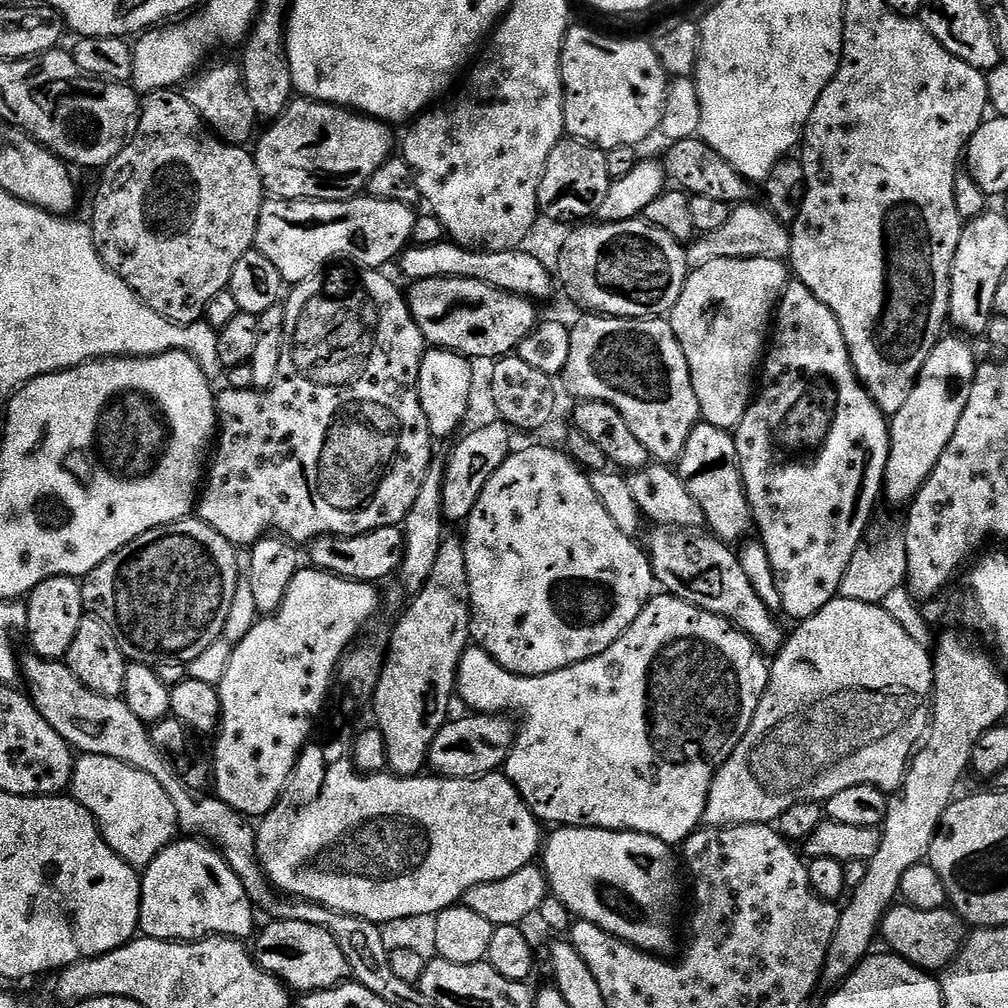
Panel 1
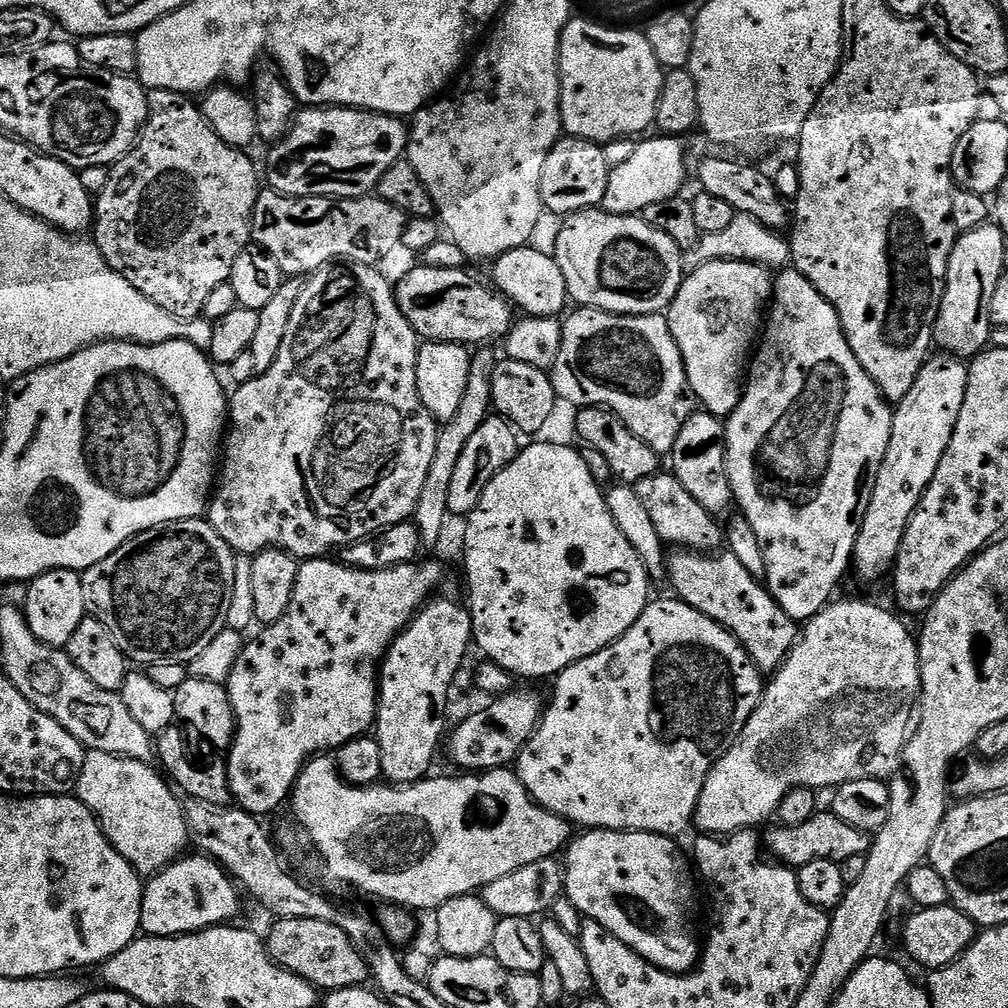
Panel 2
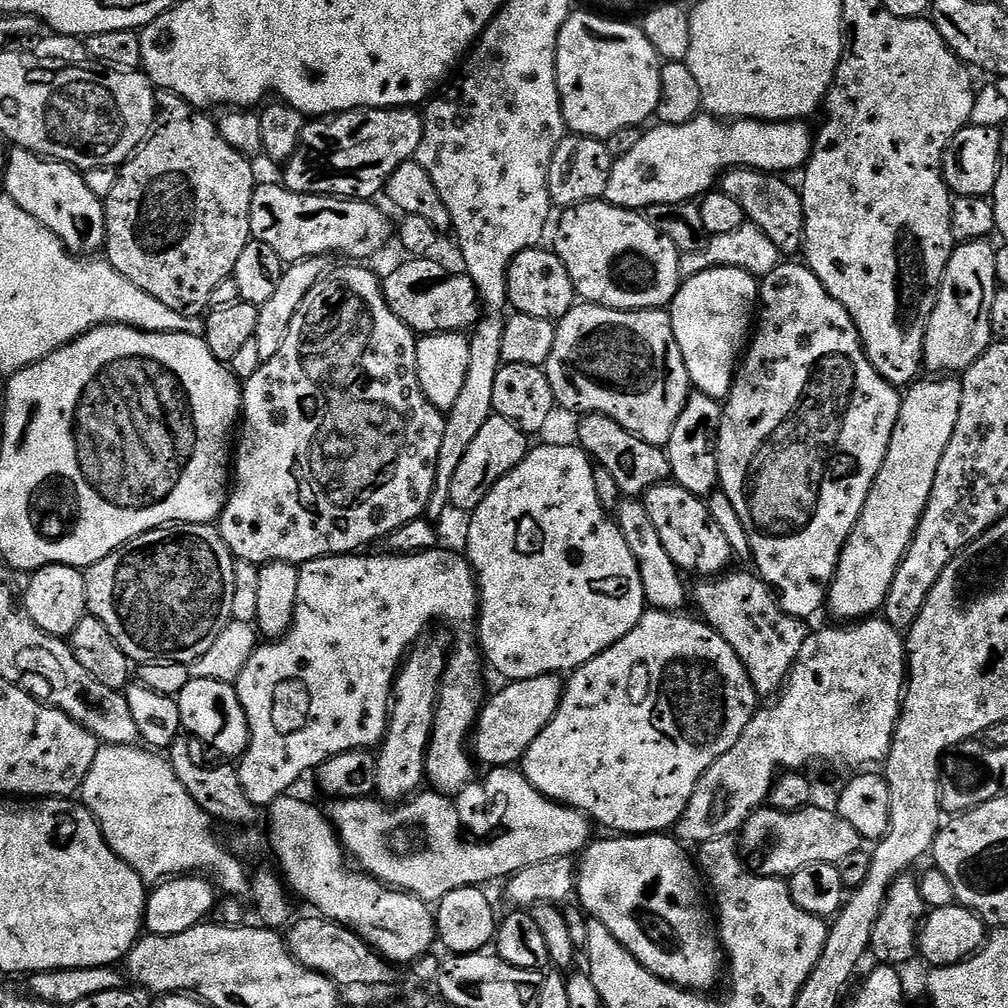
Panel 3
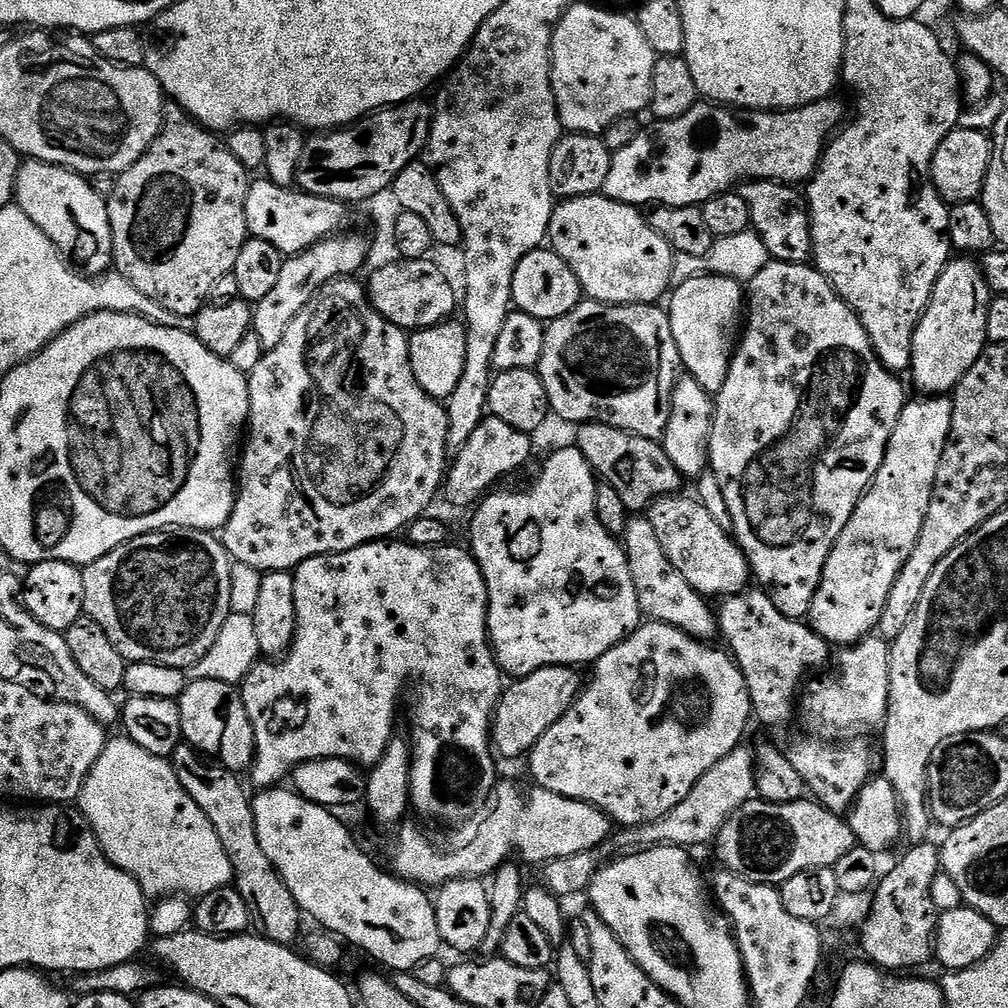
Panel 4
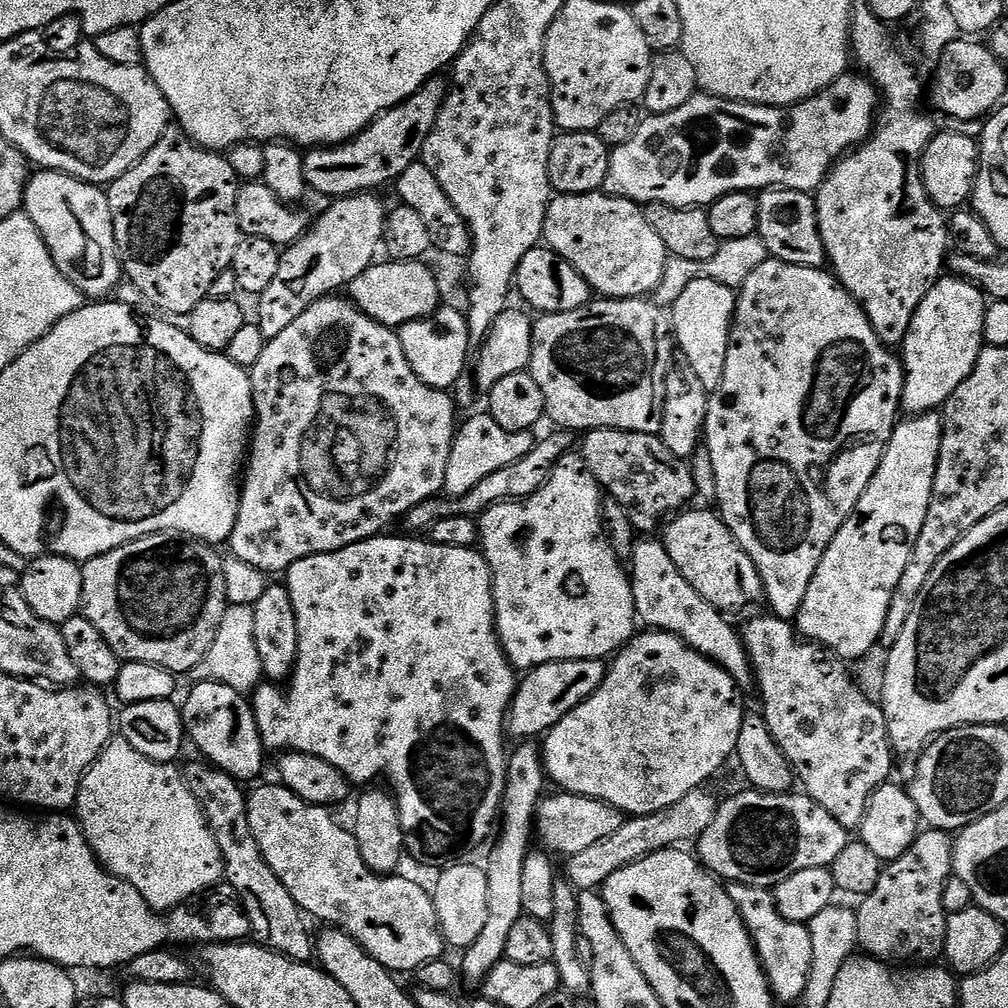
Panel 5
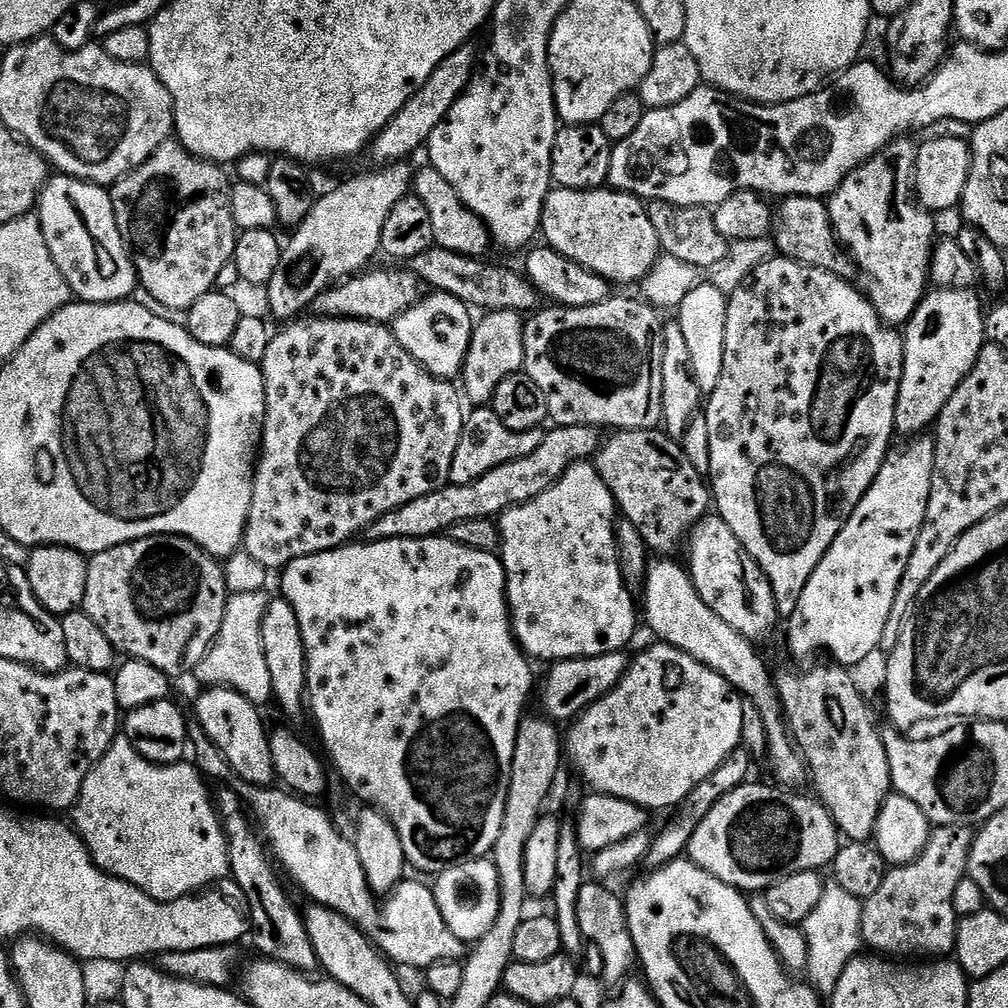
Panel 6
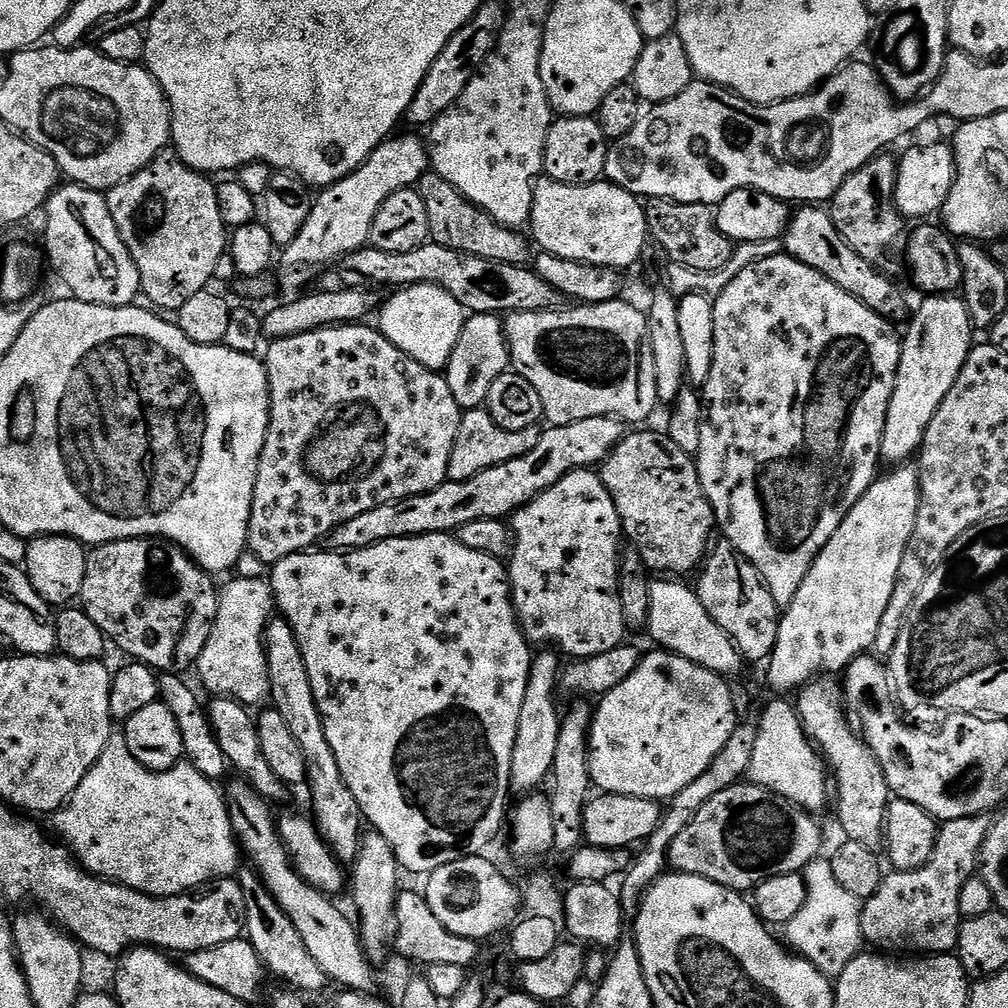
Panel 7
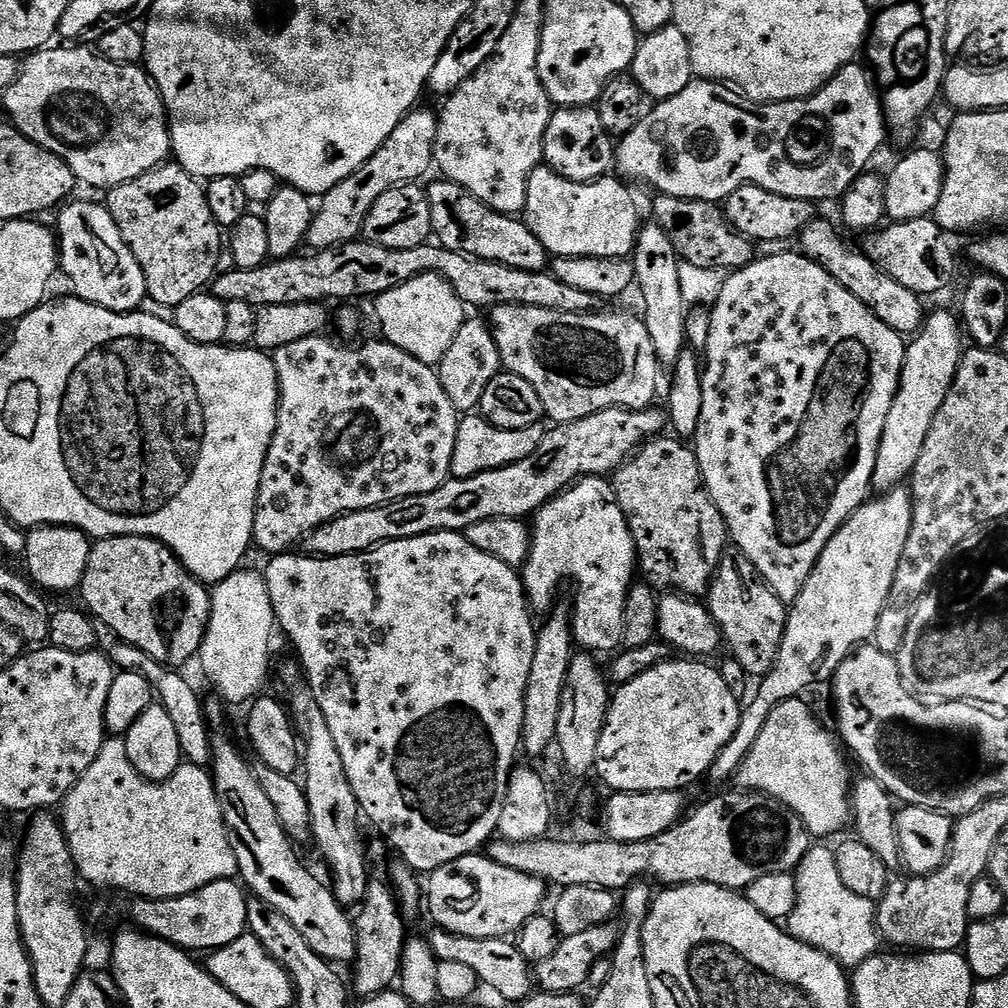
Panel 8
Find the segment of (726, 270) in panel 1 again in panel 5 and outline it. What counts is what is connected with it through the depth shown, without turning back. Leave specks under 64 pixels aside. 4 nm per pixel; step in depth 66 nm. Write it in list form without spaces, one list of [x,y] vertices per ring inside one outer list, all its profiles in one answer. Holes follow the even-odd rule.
[[[710,278],[690,282],[690,286],[682,290],[682,298],[678,298],[678,302],[670,309],[678,352],[688,359],[687,367],[694,374],[698,374],[698,382],[702,382],[706,389],[719,389],[722,382],[722,370],[726,370],[726,350],[735,309],[736,292],[722,286],[722,282],[714,282]]]

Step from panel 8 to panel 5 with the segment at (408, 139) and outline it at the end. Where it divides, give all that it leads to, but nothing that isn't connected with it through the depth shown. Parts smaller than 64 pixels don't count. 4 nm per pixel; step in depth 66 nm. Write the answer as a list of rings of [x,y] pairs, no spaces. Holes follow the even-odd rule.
[[[375,191],[359,192],[353,196],[342,196],[331,201],[332,204],[320,217],[311,221],[310,227],[300,239],[287,245],[280,253],[278,262],[278,275],[274,277],[274,282],[266,286],[264,292],[259,293],[256,304],[256,316],[254,323],[262,330],[265,341],[278,338],[294,318],[302,318],[302,314],[314,302],[323,300],[326,296],[339,293],[347,289],[358,274],[362,274],[371,264],[377,263],[379,252],[382,252],[384,243],[384,227],[388,221],[389,209],[384,208],[384,204],[379,200]]]

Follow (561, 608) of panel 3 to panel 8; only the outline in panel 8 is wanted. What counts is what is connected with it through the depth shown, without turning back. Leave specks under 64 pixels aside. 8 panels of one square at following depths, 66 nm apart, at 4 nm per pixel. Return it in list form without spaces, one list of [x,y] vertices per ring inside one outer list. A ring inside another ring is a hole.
[[[585,476],[576,481],[535,513],[530,531],[532,545],[522,569],[524,592],[528,595],[529,605],[537,613],[547,613],[553,607],[552,595],[555,594],[556,587],[563,580],[573,580],[576,583],[576,608],[574,604],[570,615],[575,643],[579,647],[581,644],[584,647],[581,649],[588,654],[615,653],[622,644],[622,610],[628,589],[634,583],[632,575],[637,575],[638,572],[638,561],[636,543],[622,514],[622,506],[618,506],[616,491],[612,489],[611,483],[598,476]]]

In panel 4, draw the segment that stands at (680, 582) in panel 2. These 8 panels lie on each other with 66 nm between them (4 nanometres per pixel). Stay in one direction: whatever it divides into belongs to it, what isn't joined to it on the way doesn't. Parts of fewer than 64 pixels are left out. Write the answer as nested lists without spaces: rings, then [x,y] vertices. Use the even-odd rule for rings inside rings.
[[[752,591],[735,593],[721,603],[724,605],[718,608],[718,632],[721,637],[724,635],[727,651],[742,670],[742,678],[746,678],[753,717],[776,728],[795,712],[797,715],[808,671],[827,662],[830,645],[812,629],[811,623],[786,618],[767,592]]]

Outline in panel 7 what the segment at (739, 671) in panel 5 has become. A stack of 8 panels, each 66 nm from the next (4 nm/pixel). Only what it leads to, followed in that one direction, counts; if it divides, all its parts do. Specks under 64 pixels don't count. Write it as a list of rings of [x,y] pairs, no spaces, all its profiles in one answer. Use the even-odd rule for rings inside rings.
[[[656,578],[652,581],[650,590],[650,618],[646,629],[647,635],[652,635],[653,645],[659,646],[663,651],[673,652],[675,656],[686,658],[703,668],[709,668],[719,676],[732,678],[737,675],[742,657],[734,642],[706,614],[706,606],[696,597],[695,587],[688,588],[676,578]],[[772,698],[758,719],[754,758],[750,758],[747,779],[770,789],[806,812],[820,814],[824,803],[830,800],[830,772],[824,757],[804,732],[804,723],[796,712],[796,705],[788,698]]]

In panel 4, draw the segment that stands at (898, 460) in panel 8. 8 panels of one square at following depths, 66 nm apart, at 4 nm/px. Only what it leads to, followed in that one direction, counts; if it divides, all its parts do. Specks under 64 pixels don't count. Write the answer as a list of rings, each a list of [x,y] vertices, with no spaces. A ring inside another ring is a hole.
[[[952,258],[942,270],[938,282],[932,291],[928,309],[922,314],[918,322],[918,330],[914,334],[912,347],[912,367],[910,377],[916,383],[917,393],[924,396],[943,396],[951,393],[962,377],[978,362],[988,344],[986,334],[986,310],[990,306],[994,295],[991,286],[986,282],[981,265],[972,258]]]

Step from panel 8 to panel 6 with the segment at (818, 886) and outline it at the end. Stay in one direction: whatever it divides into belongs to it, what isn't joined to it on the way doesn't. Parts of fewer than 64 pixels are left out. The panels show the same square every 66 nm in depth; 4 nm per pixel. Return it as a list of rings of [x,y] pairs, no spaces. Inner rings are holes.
[[[832,882],[825,887],[818,906],[814,906],[814,911],[810,913],[810,918],[804,920],[802,931],[808,943],[806,980],[821,997],[832,997],[838,986],[838,978],[842,978],[842,970],[846,970],[854,957],[861,955],[863,909],[861,900]]]

